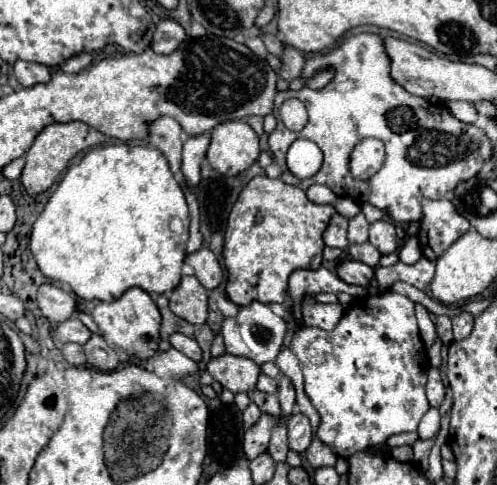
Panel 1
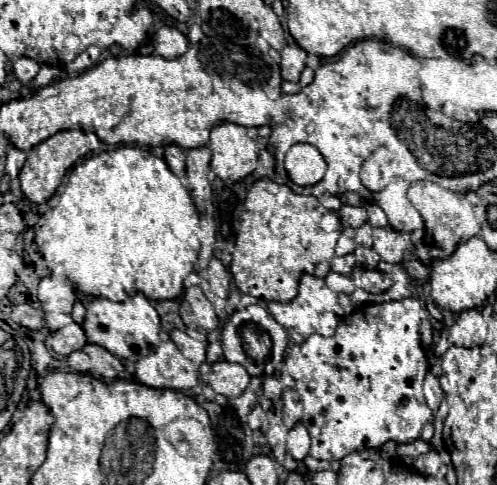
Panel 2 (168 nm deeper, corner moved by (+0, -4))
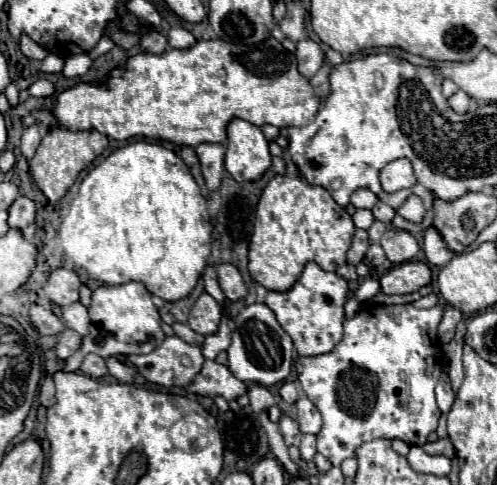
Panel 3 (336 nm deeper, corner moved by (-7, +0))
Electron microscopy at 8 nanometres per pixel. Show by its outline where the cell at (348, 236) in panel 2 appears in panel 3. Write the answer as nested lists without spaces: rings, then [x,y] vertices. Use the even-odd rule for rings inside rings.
[[[355,230],[353,244],[351,244],[349,252],[347,252],[347,262],[357,266],[357,264],[365,258],[367,248],[369,248],[369,238],[367,238],[367,232],[365,232],[365,230]]]

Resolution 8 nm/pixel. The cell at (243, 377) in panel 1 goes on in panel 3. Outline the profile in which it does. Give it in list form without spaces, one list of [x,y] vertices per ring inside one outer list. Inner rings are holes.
[[[205,360],[203,370],[195,376],[195,380],[185,388],[185,392],[199,396],[223,396],[225,400],[235,400],[247,392],[245,384],[237,380],[227,366],[217,364],[215,360]]]

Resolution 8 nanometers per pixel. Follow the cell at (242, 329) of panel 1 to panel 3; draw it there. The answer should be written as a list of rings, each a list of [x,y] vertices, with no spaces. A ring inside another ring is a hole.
[[[251,304],[245,306],[235,318],[235,330],[231,336],[231,346],[227,348],[229,354],[229,370],[241,382],[251,382],[259,386],[273,386],[285,382],[291,372],[293,364],[293,340],[291,336],[279,326],[273,310],[265,304]]]

